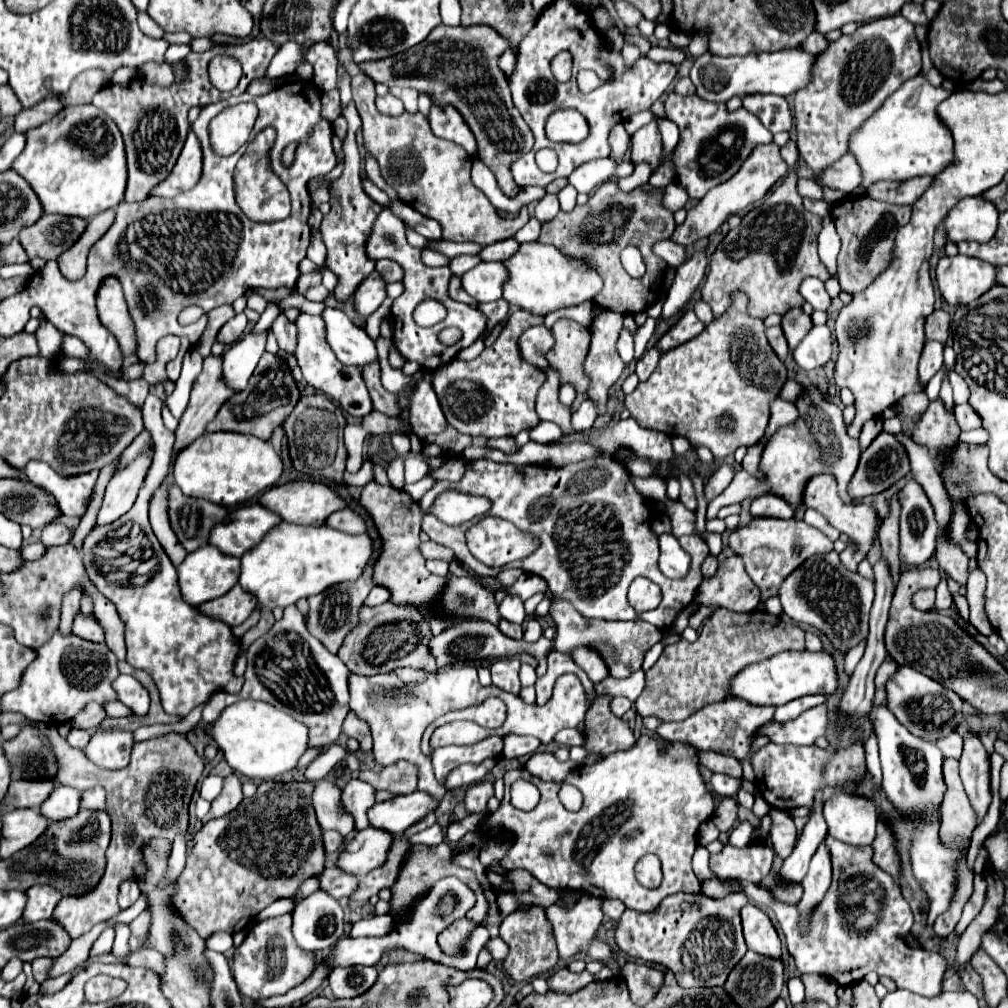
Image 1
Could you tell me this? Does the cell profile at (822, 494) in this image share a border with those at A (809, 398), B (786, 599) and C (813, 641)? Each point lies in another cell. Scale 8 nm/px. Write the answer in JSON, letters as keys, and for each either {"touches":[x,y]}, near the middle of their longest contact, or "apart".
{"A":{"touches":[837,487]},"B":{"touches":[844,565]},"C":"apart"}

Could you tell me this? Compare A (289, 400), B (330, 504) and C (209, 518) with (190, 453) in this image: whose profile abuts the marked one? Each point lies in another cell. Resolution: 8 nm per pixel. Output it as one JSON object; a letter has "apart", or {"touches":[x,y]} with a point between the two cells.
{"A":{"touches":[239,433]},"B":{"touches":[266,490]},"C":{"touches":[201,498]}}

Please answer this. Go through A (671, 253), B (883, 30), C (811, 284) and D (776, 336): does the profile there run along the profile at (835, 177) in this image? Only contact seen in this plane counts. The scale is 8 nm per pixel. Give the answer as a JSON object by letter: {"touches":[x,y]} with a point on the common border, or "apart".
{"A":"apart","B":{"touches":[832,164]},"C":"apart","D":"apart"}

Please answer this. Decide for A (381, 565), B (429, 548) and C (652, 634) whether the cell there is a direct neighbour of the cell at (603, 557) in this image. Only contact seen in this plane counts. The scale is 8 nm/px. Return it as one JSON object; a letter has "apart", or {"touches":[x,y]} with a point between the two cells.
{"A":{"touches":[422,516]},"B":{"touches":[443,545]},"C":{"touches":[602,619]}}

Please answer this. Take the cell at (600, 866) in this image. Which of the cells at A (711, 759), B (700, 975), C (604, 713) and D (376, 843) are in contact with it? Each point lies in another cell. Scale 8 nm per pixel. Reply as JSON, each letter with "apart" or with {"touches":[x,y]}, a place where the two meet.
{"A":{"touches":[699,758]},"B":{"touches":[661,901]},"C":{"touches":[621,749]},"D":"apart"}

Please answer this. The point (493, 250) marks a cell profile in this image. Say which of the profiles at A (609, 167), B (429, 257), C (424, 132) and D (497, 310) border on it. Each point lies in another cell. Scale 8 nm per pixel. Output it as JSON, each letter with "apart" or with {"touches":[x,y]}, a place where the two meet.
{"A":"apart","B":"apart","C":{"touches":[498,241]},"D":"apart"}

